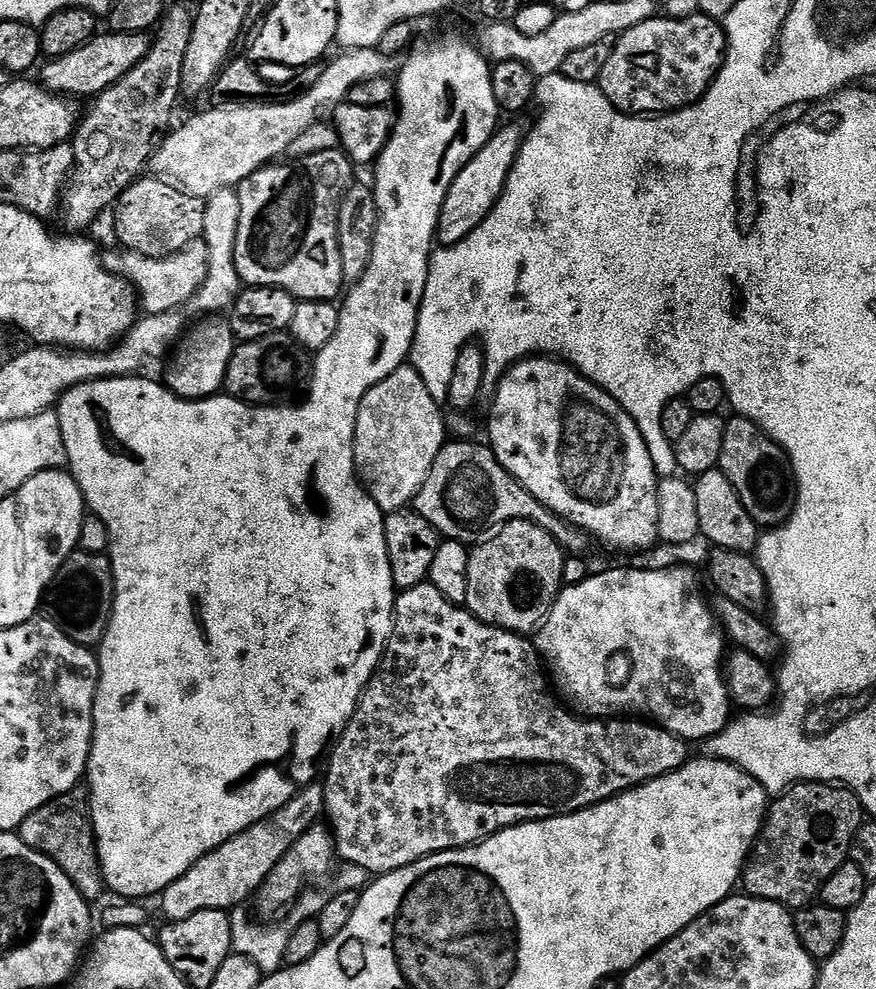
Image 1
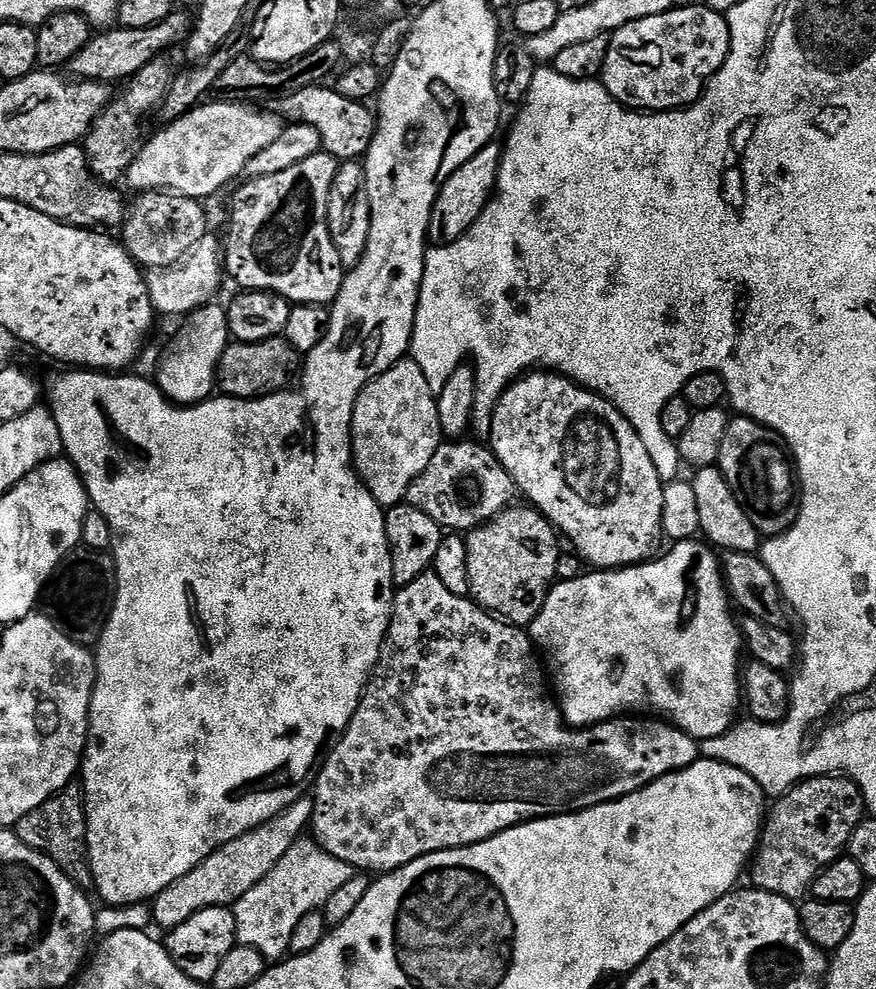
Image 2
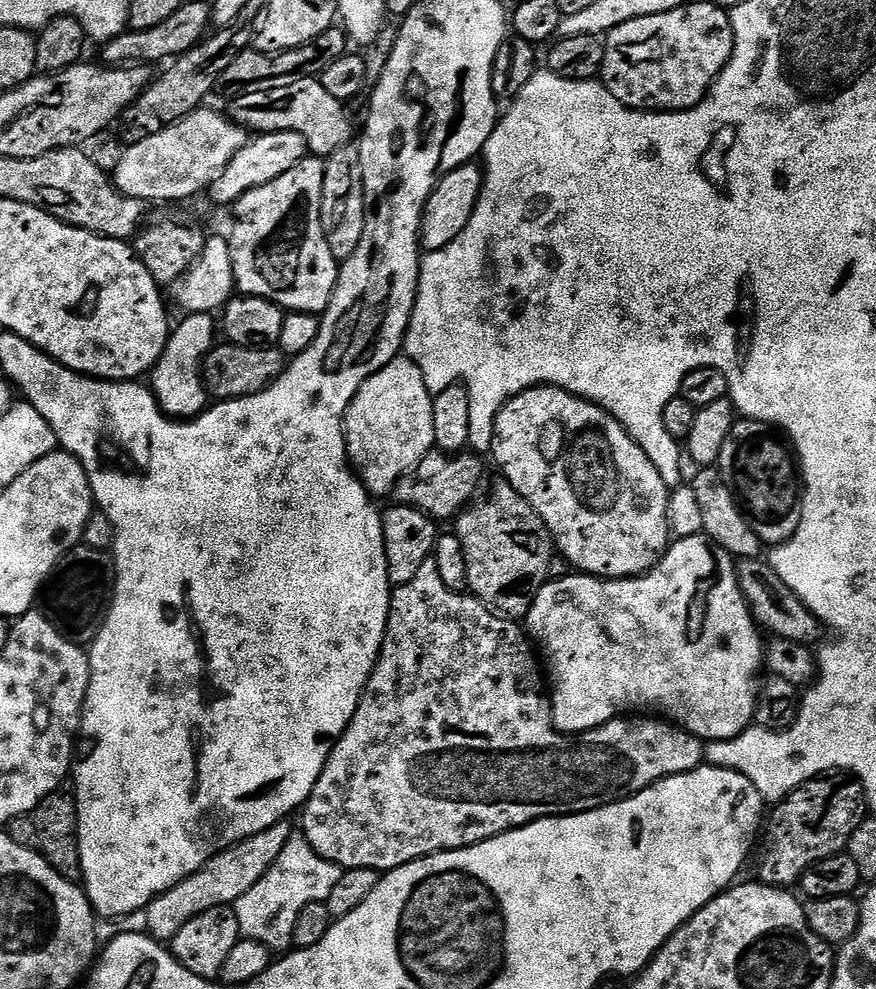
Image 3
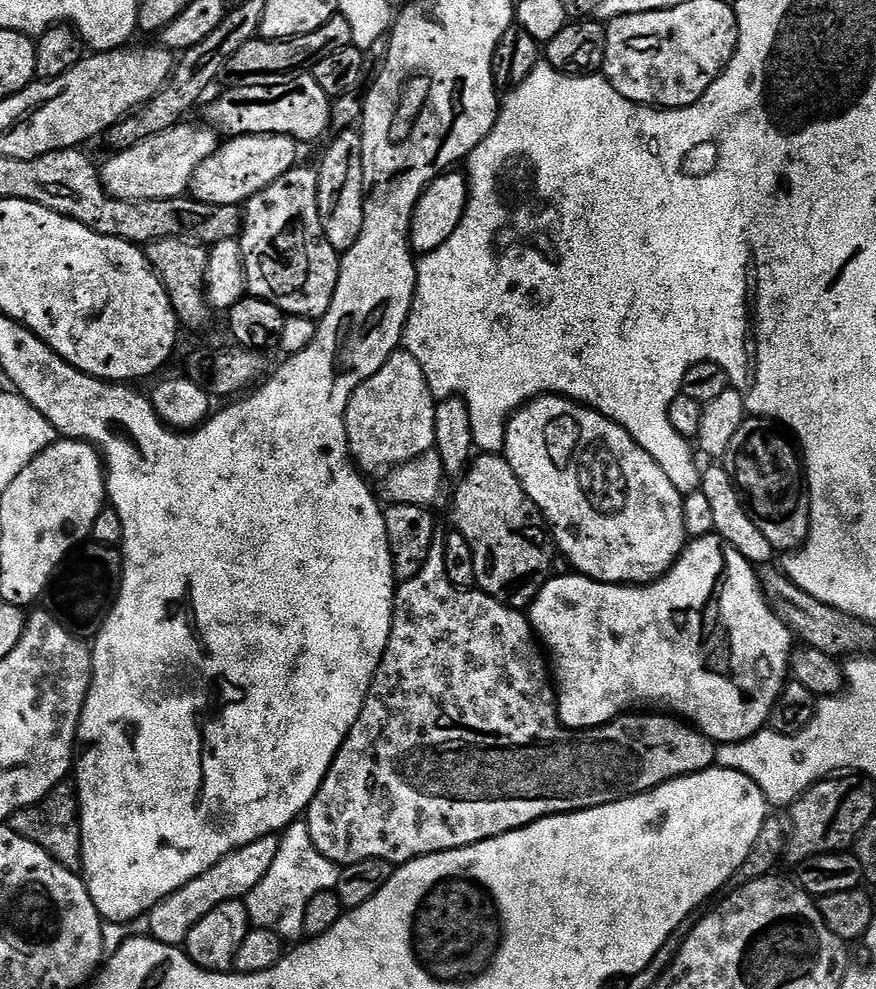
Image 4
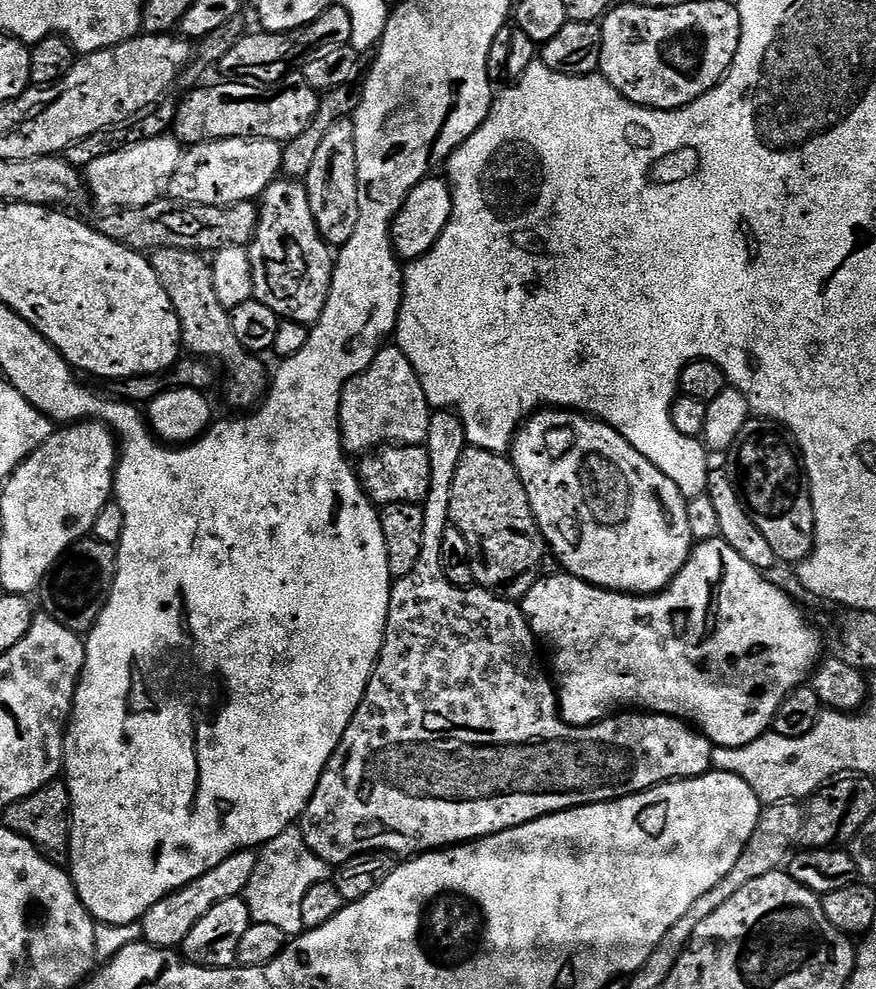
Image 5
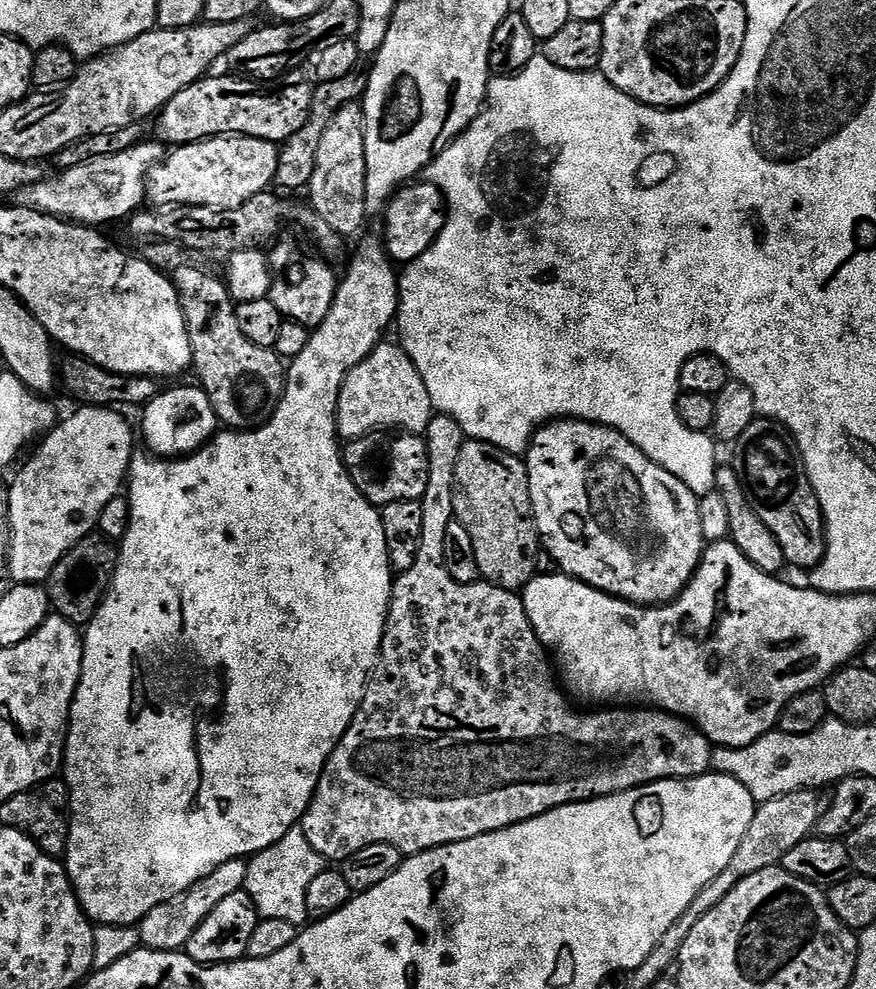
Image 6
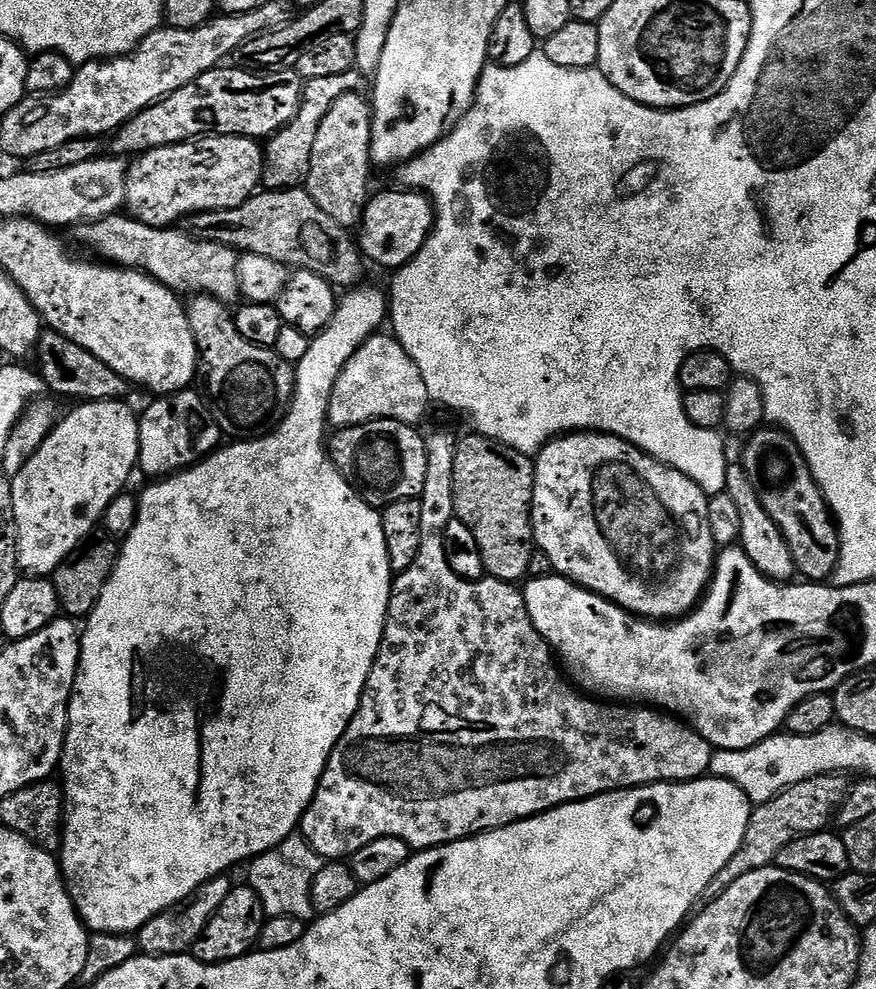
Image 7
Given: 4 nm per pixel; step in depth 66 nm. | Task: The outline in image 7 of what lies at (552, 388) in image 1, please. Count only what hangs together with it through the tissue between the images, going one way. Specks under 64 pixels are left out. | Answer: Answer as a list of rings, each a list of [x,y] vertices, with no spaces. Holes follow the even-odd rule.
[[[570,432],[548,441],[534,457],[536,473],[534,474],[534,490],[532,491],[532,535],[534,544],[550,558],[553,569],[564,579],[611,600],[619,608],[625,608],[633,616],[647,618],[657,622],[671,622],[681,616],[688,615],[693,608],[704,599],[708,583],[712,581],[712,573],[716,567],[718,545],[710,534],[710,518],[708,517],[709,495],[698,487],[686,474],[678,469],[662,464],[652,456],[647,456],[639,448],[610,436],[606,432]]]

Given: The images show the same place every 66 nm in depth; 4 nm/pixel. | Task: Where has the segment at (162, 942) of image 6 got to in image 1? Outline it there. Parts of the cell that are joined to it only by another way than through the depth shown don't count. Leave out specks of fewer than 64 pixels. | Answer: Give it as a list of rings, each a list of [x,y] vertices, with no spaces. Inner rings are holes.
[[[313,782],[301,788],[286,806],[274,810],[266,818],[262,818],[254,826],[242,830],[242,834],[234,834],[230,842],[222,842],[218,850],[206,854],[182,878],[159,897],[158,903],[164,911],[164,920],[171,922],[190,918],[190,914],[198,914],[202,910],[218,910],[223,912],[239,908],[257,895],[266,882],[266,878],[282,862],[284,855],[306,834],[306,830],[317,827],[318,821],[324,816],[324,786]]]

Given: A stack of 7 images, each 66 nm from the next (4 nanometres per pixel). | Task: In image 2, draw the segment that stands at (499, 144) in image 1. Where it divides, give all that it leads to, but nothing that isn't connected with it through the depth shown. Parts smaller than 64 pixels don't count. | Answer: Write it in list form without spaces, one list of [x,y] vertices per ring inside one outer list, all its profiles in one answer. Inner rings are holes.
[[[493,142],[478,150],[466,166],[458,169],[453,176],[442,186],[438,198],[432,207],[430,214],[430,226],[428,227],[428,240],[433,245],[453,244],[478,222],[482,210],[486,210],[488,201],[492,199],[496,190],[496,179],[500,173],[500,157],[502,148],[499,143]]]

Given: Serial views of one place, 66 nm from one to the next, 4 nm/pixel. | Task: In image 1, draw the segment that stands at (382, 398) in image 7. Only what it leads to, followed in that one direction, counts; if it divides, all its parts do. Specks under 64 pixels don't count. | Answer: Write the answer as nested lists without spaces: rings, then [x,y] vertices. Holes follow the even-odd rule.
[[[411,366],[394,370],[362,398],[352,443],[356,478],[381,512],[407,509],[422,490],[434,458],[438,458],[446,443],[440,407],[441,401],[430,398],[426,382]]]

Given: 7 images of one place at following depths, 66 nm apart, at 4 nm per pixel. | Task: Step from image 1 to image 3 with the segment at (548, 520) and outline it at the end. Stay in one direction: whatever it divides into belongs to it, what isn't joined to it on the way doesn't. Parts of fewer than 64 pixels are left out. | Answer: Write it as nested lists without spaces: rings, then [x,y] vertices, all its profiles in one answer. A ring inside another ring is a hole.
[[[439,450],[428,452],[413,472],[396,483],[395,503],[422,510],[437,522],[451,521],[477,499],[476,491],[484,480],[484,464],[480,460],[483,459],[476,454],[452,455]]]

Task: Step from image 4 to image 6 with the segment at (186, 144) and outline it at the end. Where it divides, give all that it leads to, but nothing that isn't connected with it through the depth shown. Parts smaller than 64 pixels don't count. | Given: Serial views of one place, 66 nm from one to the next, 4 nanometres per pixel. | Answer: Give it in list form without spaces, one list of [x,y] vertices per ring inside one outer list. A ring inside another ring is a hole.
[[[141,142],[130,150],[118,154],[106,154],[106,158],[94,158],[73,168],[65,168],[51,180],[45,178],[15,193],[17,205],[44,212],[47,216],[59,216],[73,224],[104,226],[111,220],[127,221],[141,207],[146,198],[148,173],[166,155],[165,145],[159,142]]]

